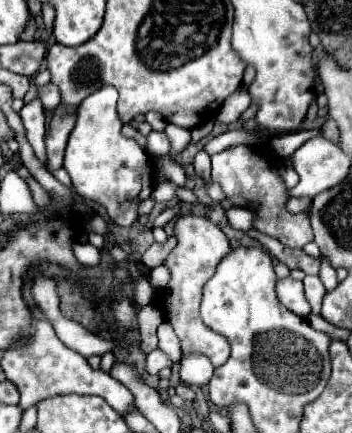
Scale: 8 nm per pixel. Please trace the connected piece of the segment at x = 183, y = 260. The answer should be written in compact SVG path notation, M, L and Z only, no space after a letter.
M194 214L176 218L174 236L176 236L178 244L164 262L170 268L170 272L174 270L174 280L170 278L168 286L162 290L162 294L160 294L162 302L166 302L170 306L170 312L172 312L170 322L174 326L174 332L180 338L182 352L202 352L212 360L214 366L220 366L230 356L228 340L224 336L212 332L202 322L198 308L200 308L200 300L202 300L202 288L214 276L216 266L230 250L230 242L228 242L226 234L214 222L210 222L204 216L194 216Z

